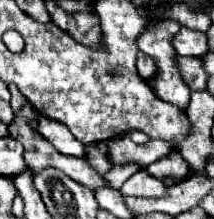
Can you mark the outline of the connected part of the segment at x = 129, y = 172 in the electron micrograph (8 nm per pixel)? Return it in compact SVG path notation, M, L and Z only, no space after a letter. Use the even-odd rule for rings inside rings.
M121 164L117 168L113 168L109 174L105 174L103 178L109 182L111 188L121 188L121 184L131 178L135 172L139 172L141 166L139 164Z

